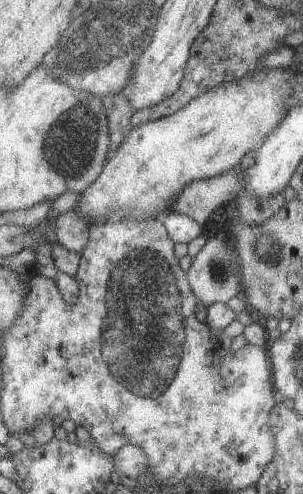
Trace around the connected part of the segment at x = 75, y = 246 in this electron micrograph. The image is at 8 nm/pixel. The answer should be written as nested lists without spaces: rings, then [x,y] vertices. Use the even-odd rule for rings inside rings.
[[[67,211],[59,216],[55,214],[53,219],[56,220],[56,242],[80,256],[88,241],[88,226],[73,211]]]

